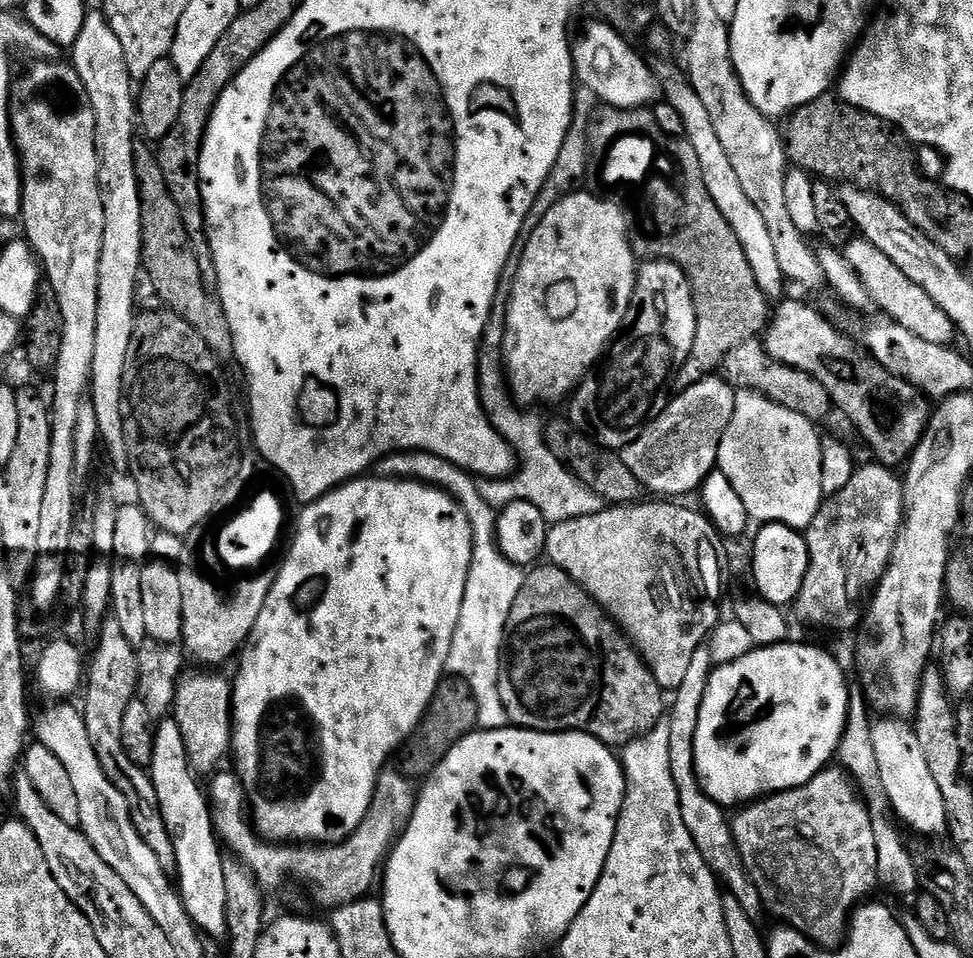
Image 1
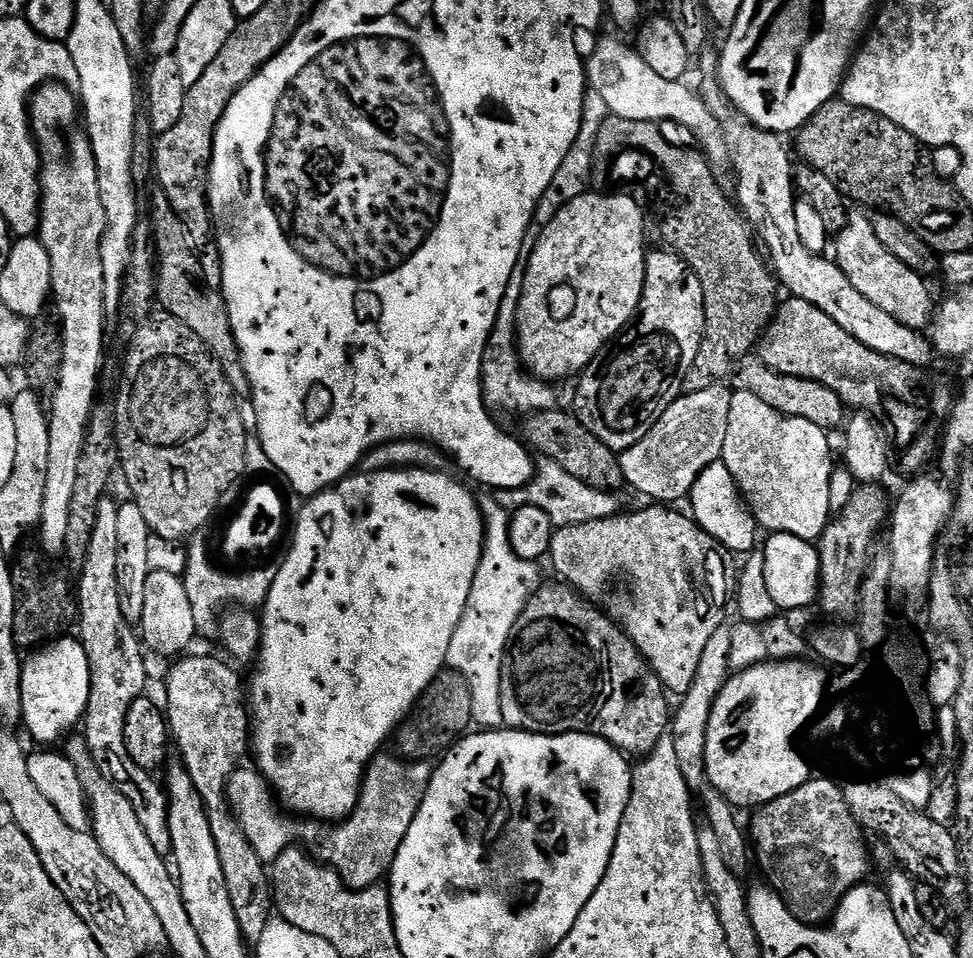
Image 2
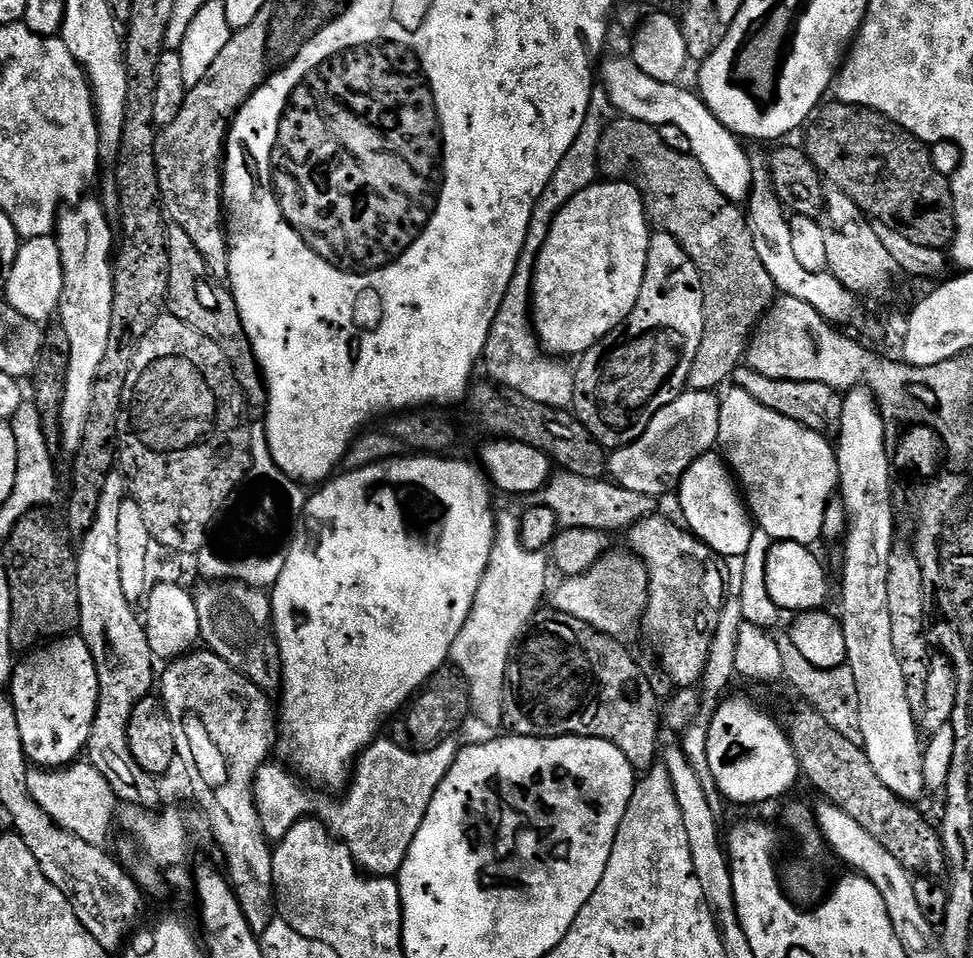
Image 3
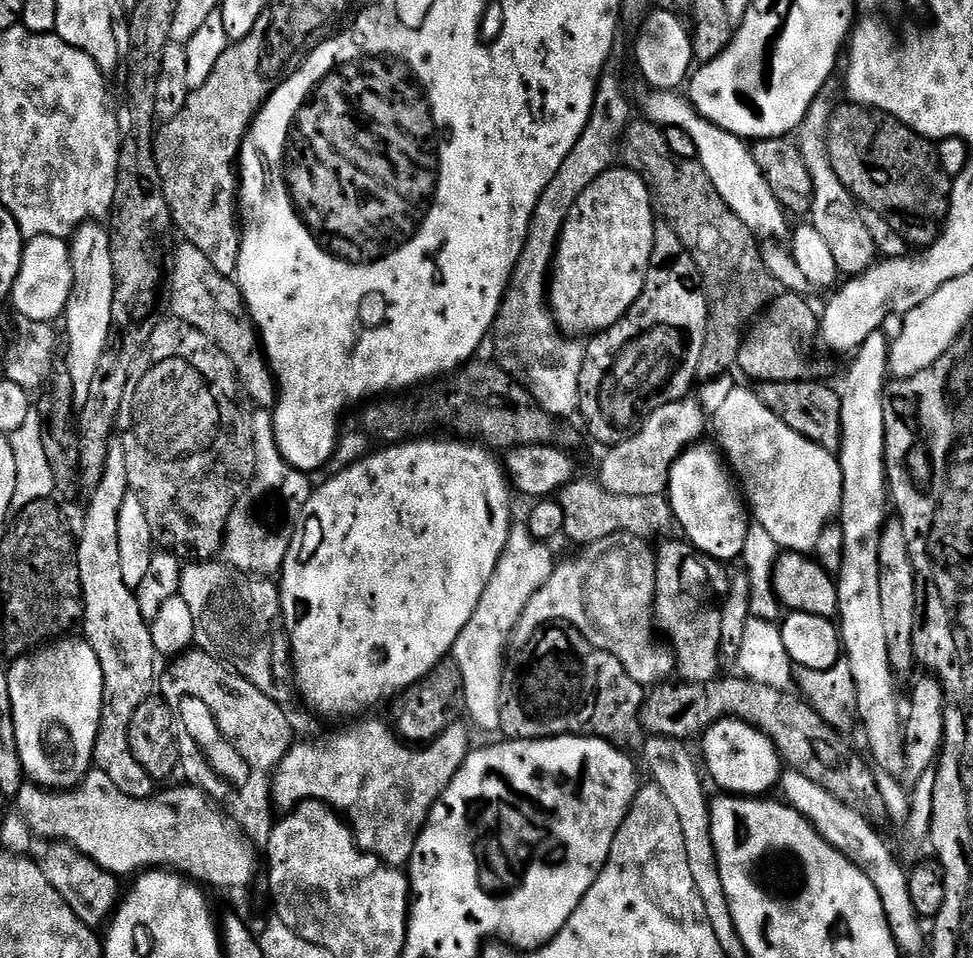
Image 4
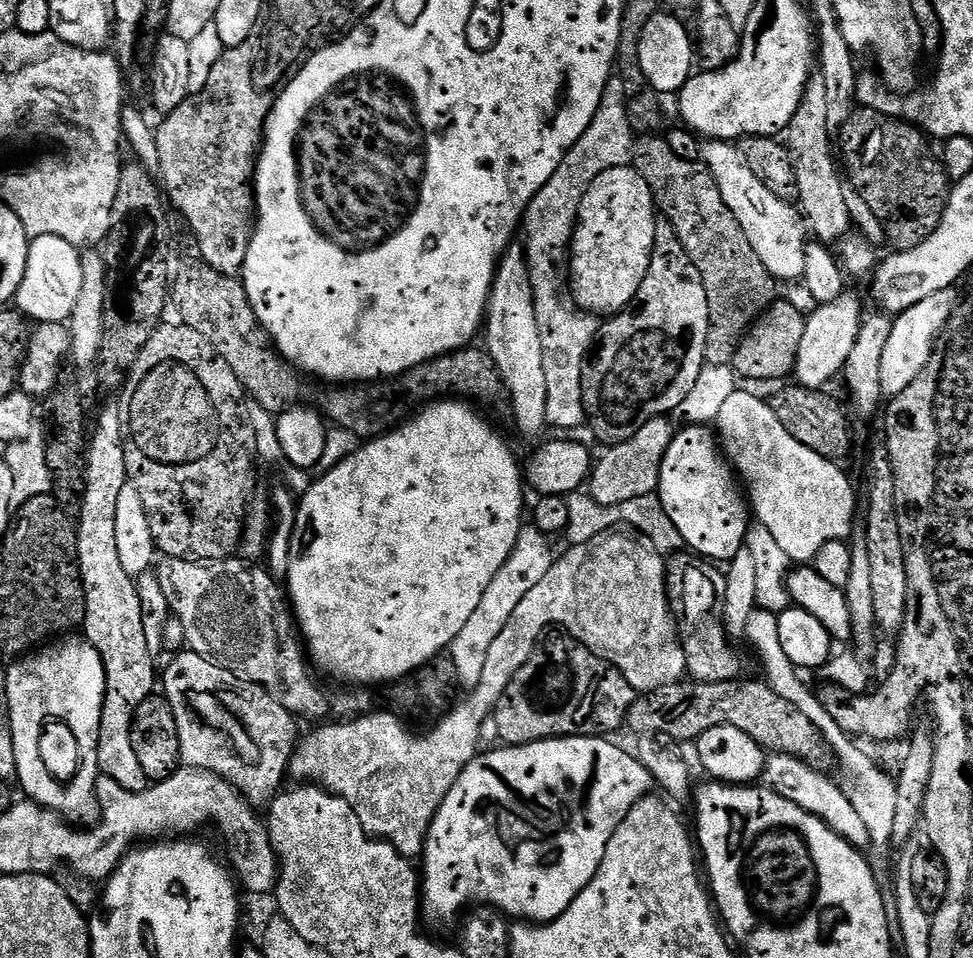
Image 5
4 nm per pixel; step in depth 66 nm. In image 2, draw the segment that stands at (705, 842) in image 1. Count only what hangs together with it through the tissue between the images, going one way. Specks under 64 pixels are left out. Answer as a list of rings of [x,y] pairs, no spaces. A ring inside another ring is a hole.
[[[721,626],[706,642],[706,648],[702,650],[702,656],[698,658],[698,668],[694,674],[694,680],[690,682],[690,688],[686,694],[679,697],[677,706],[674,708],[674,715],[670,720],[670,739],[674,742],[674,751],[678,757],[678,766],[682,770],[682,778],[686,778],[688,791],[691,799],[700,803],[704,811],[707,827],[712,828],[718,838],[718,846],[722,852],[722,858],[726,860],[726,866],[732,872],[743,873],[744,868],[744,844],[746,848],[746,832],[740,829],[736,821],[737,813],[734,811],[728,799],[718,791],[710,782],[706,770],[706,730],[710,714],[712,713],[713,702],[716,700],[721,689],[724,688],[730,675],[728,654],[730,642],[732,641],[731,631]]]

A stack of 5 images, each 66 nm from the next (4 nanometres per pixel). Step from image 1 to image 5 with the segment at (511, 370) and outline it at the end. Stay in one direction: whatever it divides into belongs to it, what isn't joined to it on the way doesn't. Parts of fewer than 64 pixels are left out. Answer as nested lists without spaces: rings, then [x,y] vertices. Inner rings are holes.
[[[635,167],[606,170],[598,174],[594,182],[590,182],[590,190],[586,190],[582,198],[580,216],[576,219],[576,232],[572,236],[570,253],[570,296],[577,308],[600,318],[611,318],[627,308],[634,294],[638,294],[642,278],[646,278],[657,219],[658,209],[650,186],[646,186],[646,178],[642,178]]]

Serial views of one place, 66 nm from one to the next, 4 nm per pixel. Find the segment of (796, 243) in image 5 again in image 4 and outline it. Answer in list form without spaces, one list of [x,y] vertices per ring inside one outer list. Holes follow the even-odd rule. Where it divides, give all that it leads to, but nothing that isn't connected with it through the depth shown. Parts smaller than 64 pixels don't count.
[[[652,90],[648,93],[649,96],[644,100],[643,115],[657,126],[663,126],[665,129],[681,127],[689,134],[691,141],[697,146],[695,159],[700,161],[702,170],[710,174],[714,190],[722,194],[722,202],[726,202],[726,206],[730,206],[730,210],[734,210],[734,214],[738,214],[738,218],[742,218],[742,222],[746,222],[746,226],[755,232],[757,237],[771,238],[776,242],[783,241],[783,236],[785,235],[785,239],[790,232],[789,217],[773,185],[766,182],[753,149],[740,137],[714,126],[714,122],[698,115],[691,100],[685,98],[679,91]]]

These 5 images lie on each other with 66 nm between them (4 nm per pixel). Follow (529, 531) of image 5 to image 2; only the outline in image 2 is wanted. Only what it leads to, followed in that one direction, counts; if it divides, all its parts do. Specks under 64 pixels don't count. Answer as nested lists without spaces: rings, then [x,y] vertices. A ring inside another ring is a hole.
[[[481,499],[479,505],[480,517],[484,520],[484,548],[481,550],[478,570],[474,574],[470,598],[458,622],[458,630],[454,630],[454,638],[450,638],[446,664],[451,671],[462,674],[470,686],[473,721],[481,729],[496,730],[504,724],[500,697],[504,651],[508,648],[512,627],[526,606],[530,590],[537,587],[537,565],[514,554],[514,546],[510,546],[509,513],[492,512],[496,508],[492,500]]]

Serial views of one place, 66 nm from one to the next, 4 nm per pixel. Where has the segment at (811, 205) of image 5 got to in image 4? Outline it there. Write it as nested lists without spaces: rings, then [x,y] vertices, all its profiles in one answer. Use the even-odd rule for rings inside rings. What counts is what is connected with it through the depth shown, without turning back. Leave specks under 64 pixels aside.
[[[827,95],[817,96],[816,101],[806,110],[806,118],[802,118],[800,127],[794,133],[794,143],[800,147],[802,162],[806,162],[806,170],[810,170],[810,182],[814,184],[814,202],[810,213],[810,223],[822,239],[830,245],[834,254],[834,262],[838,262],[838,270],[845,277],[862,275],[867,268],[877,263],[878,253],[874,238],[870,238],[870,230],[866,230],[866,222],[862,222],[858,202],[842,186],[842,178],[834,174],[834,166],[830,166],[828,157],[828,127],[834,107]]]

